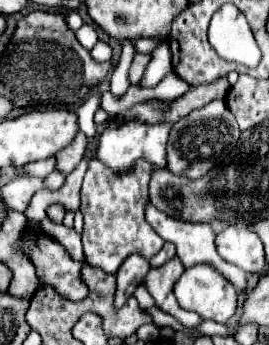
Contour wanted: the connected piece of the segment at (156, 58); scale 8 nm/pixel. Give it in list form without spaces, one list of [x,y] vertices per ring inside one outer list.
[[[163,42],[159,48],[153,50],[151,54],[151,62],[145,70],[145,76],[143,80],[139,82],[141,88],[155,88],[167,74],[173,72],[173,66],[171,66],[171,58],[167,56],[167,44]]]

